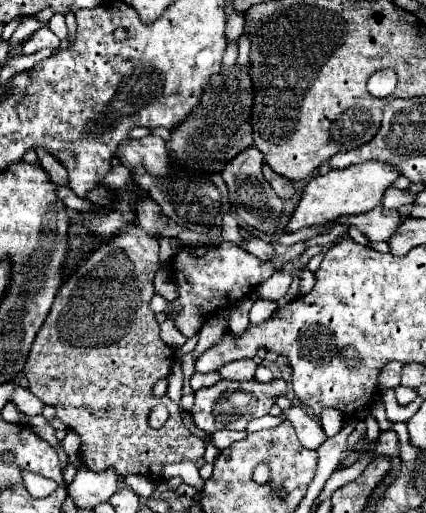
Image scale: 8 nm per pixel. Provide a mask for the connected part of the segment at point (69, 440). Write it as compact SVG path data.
M69 430L62 441L62 446L68 456L77 454L80 449L80 444L80 437L73 430Z

